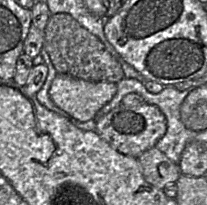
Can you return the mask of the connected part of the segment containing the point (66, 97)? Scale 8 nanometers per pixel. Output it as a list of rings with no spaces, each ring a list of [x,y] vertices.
[[[58,74],[51,83],[49,96],[70,119],[87,122],[114,97],[116,91],[114,83],[88,82]]]

